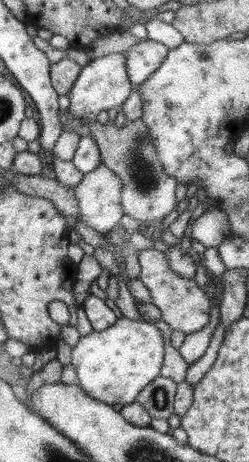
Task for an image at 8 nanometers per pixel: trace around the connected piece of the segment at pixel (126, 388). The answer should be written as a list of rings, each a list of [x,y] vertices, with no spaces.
[[[122,317],[103,331],[80,336],[71,352],[71,366],[88,396],[111,406],[125,406],[135,402],[141,390],[160,376],[163,349],[163,336],[153,324]]]

